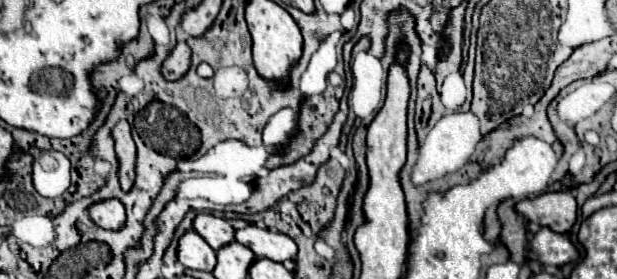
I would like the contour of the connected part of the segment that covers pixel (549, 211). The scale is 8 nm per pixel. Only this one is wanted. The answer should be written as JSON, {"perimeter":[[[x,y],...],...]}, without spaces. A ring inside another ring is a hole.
{"perimeter":[[[549,192],[517,204],[517,210],[531,222],[555,232],[569,232],[577,222],[577,202],[569,192]]]}

